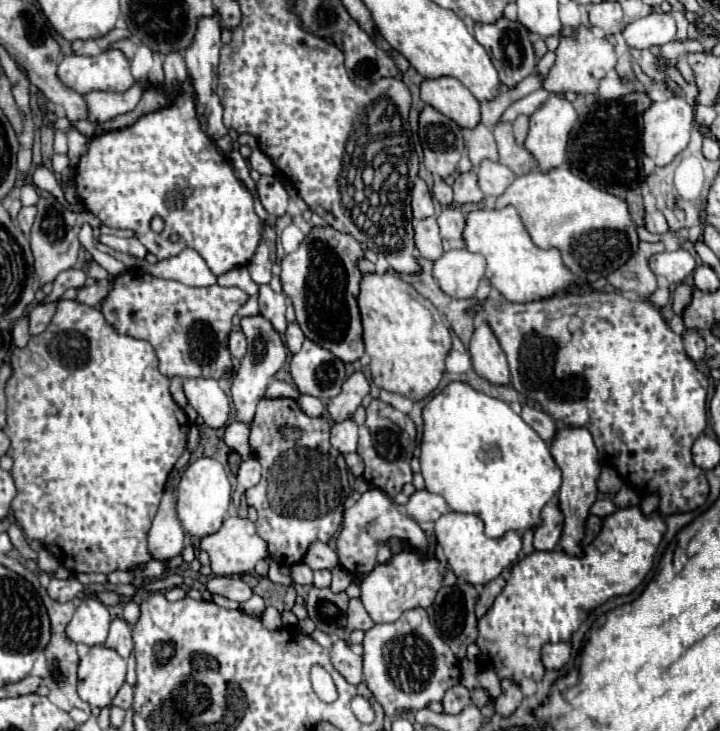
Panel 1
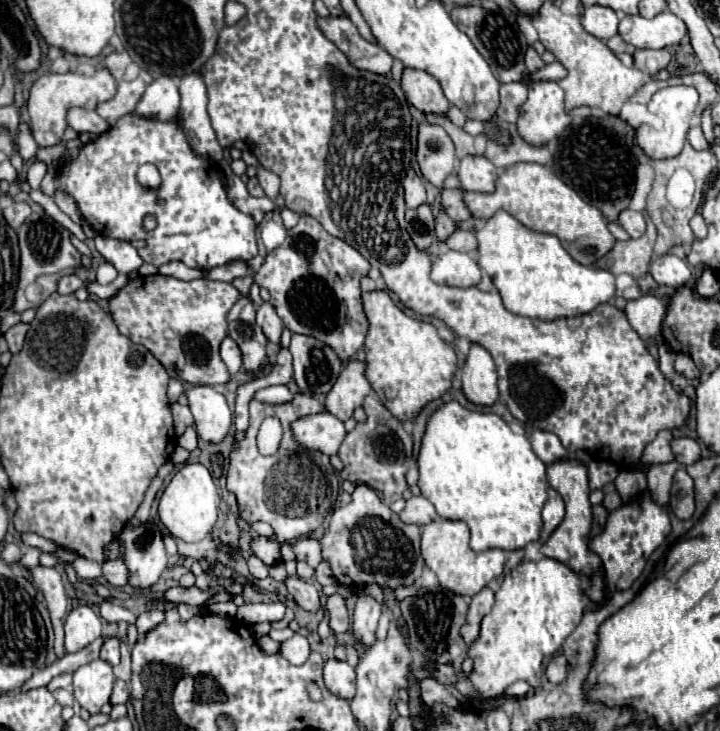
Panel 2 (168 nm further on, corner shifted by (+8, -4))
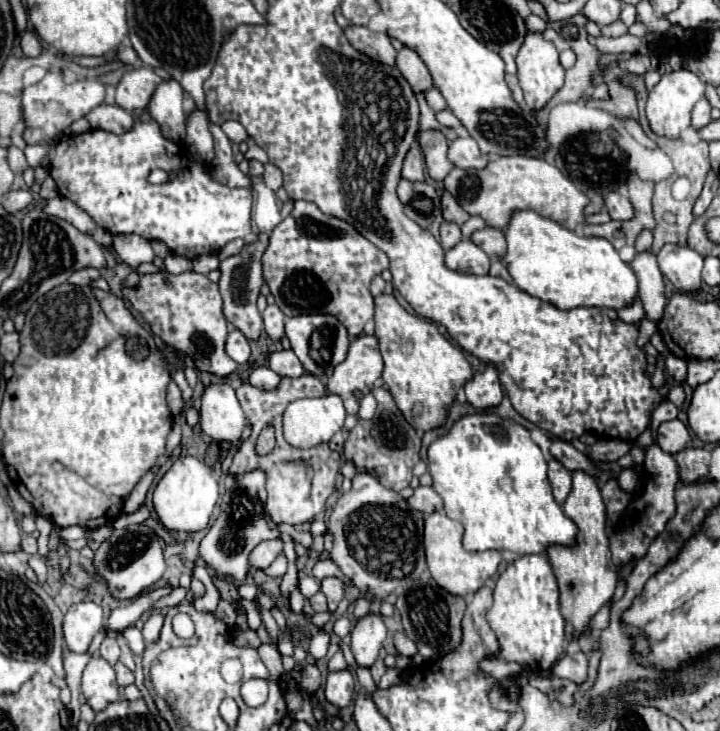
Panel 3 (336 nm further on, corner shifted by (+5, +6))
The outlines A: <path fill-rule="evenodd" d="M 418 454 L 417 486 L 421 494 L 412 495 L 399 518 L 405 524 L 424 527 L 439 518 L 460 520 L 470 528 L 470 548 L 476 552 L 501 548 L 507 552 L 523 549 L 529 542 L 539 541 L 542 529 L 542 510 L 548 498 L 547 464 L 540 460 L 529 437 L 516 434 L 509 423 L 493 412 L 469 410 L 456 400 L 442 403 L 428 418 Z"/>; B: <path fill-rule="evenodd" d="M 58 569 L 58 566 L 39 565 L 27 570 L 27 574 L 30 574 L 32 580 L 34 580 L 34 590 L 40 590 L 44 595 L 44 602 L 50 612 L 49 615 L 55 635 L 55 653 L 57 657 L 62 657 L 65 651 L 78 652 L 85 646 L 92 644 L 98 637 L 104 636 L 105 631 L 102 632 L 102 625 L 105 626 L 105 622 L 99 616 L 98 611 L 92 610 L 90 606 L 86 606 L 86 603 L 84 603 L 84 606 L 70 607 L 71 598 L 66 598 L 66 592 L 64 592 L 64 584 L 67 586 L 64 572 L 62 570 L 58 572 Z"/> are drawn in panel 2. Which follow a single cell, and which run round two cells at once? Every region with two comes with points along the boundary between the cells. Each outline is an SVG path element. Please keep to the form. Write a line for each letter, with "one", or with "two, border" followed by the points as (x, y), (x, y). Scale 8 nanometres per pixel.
A: two, border (420, 495), (423, 495), (429, 501), (440, 517)
B: two, border (70, 607), (62, 621), (64, 633), (63, 646), (65, 650)

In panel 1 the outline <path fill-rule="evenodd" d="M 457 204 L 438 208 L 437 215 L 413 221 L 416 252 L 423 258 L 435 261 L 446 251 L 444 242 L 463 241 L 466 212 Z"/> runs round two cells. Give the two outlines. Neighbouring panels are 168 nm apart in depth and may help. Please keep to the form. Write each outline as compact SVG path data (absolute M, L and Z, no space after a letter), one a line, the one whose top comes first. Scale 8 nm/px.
M453 204L451 207L438 208L437 221L441 239L444 242L449 240L463 241L466 212L460 212L460 210L463 210L463 208L457 204Z
M437 215L421 218L413 221L415 230L416 252L423 258L435 261L446 251L444 240L441 239Z

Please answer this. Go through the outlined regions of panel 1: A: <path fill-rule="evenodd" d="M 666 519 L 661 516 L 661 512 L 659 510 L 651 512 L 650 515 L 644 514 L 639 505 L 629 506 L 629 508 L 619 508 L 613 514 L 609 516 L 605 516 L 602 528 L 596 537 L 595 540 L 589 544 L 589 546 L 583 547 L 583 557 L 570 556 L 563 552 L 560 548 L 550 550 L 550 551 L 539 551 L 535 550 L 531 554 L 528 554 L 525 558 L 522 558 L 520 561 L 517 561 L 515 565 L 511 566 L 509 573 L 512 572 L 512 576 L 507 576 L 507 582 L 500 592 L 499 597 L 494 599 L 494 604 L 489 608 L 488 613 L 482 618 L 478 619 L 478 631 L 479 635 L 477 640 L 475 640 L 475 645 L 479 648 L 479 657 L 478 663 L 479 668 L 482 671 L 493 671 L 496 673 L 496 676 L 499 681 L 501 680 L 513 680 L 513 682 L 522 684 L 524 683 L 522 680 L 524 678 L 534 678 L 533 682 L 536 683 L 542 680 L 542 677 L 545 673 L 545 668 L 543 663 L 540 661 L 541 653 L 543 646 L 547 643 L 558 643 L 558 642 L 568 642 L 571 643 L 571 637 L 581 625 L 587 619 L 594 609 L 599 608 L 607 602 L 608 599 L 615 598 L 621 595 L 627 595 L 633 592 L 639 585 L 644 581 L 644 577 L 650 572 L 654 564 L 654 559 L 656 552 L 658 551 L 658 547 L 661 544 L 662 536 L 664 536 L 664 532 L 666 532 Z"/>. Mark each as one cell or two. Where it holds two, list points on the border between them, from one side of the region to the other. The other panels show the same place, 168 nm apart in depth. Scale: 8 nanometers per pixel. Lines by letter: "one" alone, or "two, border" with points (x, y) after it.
A: one

